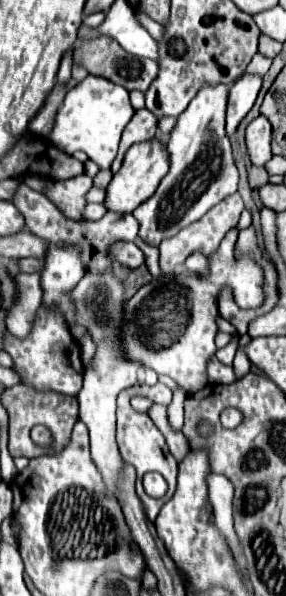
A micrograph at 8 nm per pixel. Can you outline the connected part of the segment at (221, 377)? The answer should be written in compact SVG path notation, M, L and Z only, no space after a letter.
M214 355L214 359L208 361L208 381L210 383L234 383L236 377L234 377L232 367L224 367Z

